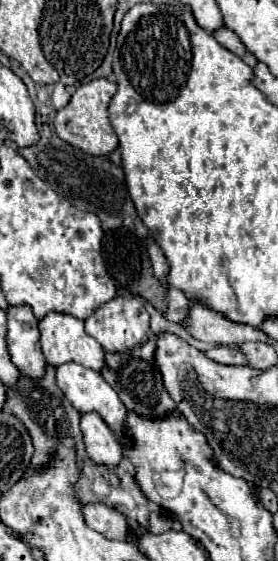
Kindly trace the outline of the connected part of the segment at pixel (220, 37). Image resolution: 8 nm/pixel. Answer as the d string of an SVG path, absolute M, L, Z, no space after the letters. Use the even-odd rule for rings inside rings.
M223 27L223 29L215 31L215 33L213 33L213 37L215 37L223 47L227 47L231 53L235 53L239 59L243 59L249 67L255 67L255 65L257 65L255 55L247 51L247 47L241 43L241 39L239 39L231 29Z

